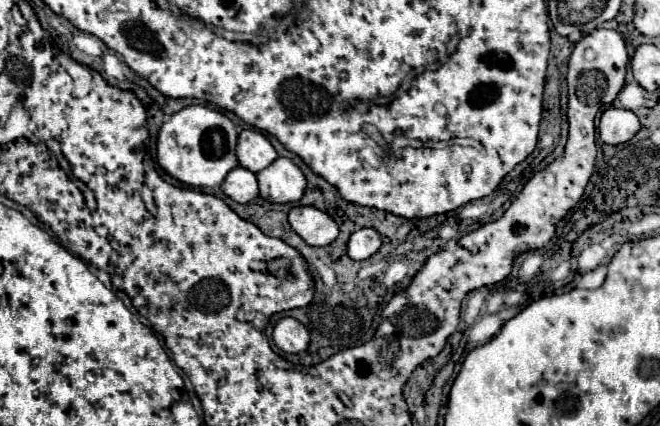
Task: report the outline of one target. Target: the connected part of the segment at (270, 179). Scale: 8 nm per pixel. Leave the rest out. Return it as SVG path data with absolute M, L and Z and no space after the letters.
M278 157L272 165L256 173L256 179L260 197L270 203L296 203L306 189L302 171L286 157Z

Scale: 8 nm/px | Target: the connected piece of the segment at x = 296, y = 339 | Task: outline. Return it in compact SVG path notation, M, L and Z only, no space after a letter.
M282 317L276 323L272 339L284 353L302 353L308 349L310 343L310 335L306 327L292 317Z

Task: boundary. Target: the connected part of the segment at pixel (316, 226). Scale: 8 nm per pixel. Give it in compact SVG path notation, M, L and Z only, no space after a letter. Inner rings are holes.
M292 207L288 211L288 223L308 245L324 247L338 237L338 225L332 217L318 211L316 207Z

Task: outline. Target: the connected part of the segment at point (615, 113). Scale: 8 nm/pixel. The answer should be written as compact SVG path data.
M608 107L600 117L600 139L608 145L618 145L630 141L640 131L638 117L628 109Z

